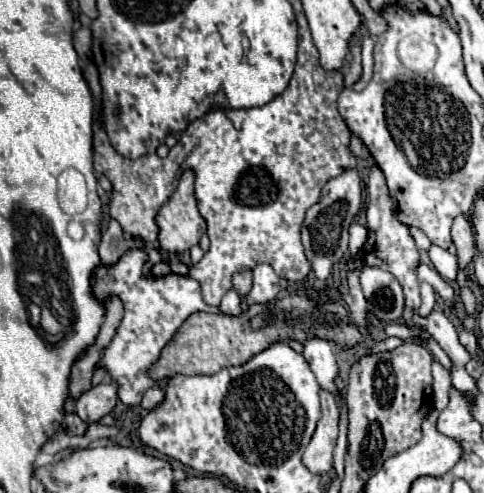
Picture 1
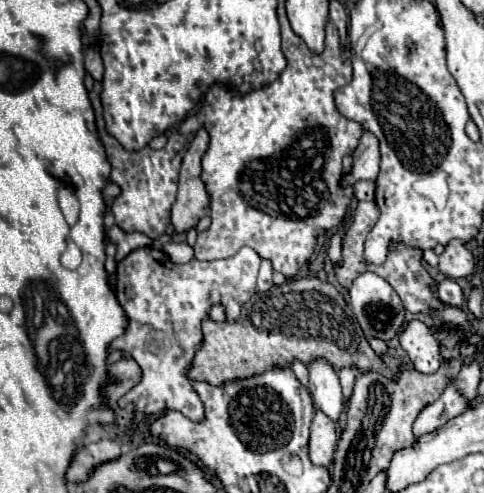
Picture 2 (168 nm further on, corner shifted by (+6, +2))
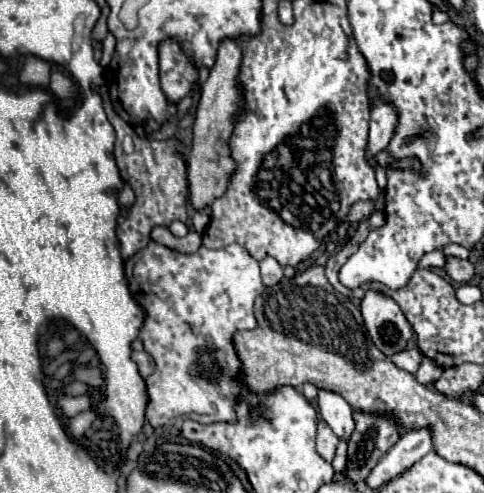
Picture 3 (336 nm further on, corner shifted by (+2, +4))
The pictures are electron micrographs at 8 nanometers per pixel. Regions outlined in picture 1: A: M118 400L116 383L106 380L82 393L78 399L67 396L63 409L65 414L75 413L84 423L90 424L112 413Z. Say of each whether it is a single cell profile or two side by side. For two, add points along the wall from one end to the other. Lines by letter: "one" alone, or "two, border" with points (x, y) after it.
A: one

